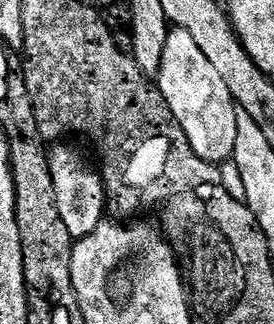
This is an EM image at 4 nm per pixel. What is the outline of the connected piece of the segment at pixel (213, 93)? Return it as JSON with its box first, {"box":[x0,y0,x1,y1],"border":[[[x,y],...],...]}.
{"box":[156,27,240,165],"border":[[[171,27],[168,42],[164,42],[164,60],[160,62],[156,87],[168,102],[192,150],[204,158],[204,162],[225,165],[225,160],[227,163],[234,154],[240,109],[232,94],[228,94],[228,86],[224,86],[220,74],[212,67],[212,62],[204,58],[188,30]]]}

